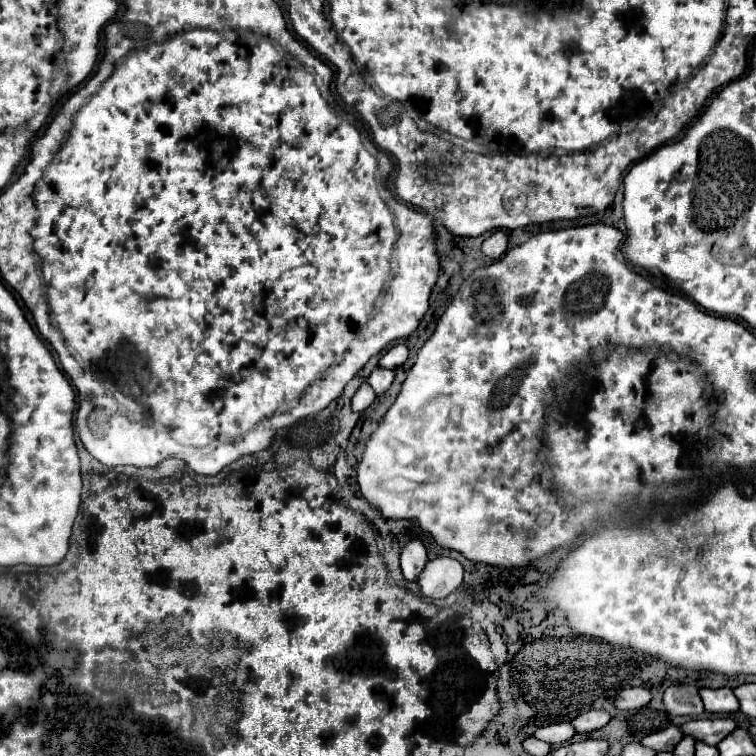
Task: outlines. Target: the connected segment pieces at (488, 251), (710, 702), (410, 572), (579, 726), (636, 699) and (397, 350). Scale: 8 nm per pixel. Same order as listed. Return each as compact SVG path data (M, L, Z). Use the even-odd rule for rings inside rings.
M495 231L491 237L483 241L483 253L491 259L499 259L507 249L507 233L505 231Z
M701 689L699 691L707 713L735 713L739 711L739 701L733 695L733 689Z
M411 539L405 543L401 553L401 571L407 581L417 581L417 575L427 563L427 549L421 539Z
M603 709L601 711L587 711L587 713L579 715L579 717L575 717L571 721L571 725L575 727L577 733L591 733L595 729L605 727L609 723L609 719L611 719L611 715L607 711L603 711Z
M627 687L617 693L617 697L613 699L613 705L619 711L633 711L633 709L645 707L649 701L651 701L651 693L645 687Z
M395 345L395 347L391 347L391 349L379 359L379 367L395 371L395 369L399 369L405 361L407 361L407 347L405 347L405 345Z

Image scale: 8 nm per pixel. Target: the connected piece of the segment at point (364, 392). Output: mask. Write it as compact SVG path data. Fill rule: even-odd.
M363 383L359 387L359 391L355 393L355 397L353 397L353 411L367 409L373 403L373 399L375 399L375 391L367 383Z

